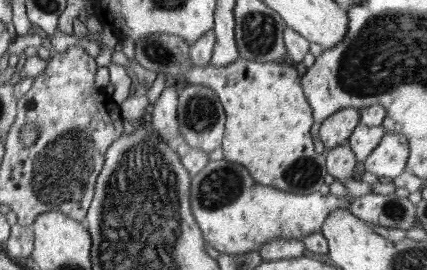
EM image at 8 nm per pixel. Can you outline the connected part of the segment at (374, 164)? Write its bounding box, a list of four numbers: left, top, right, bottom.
[364,132,409,177]

